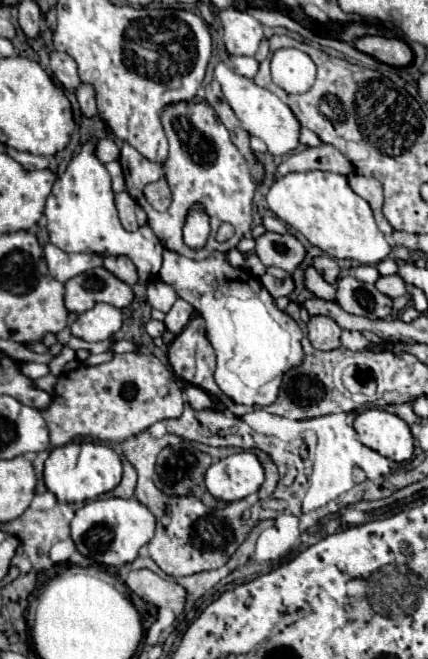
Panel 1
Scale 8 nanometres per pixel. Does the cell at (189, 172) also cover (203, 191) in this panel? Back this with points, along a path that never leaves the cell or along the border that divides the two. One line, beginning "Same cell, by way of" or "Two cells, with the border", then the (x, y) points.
Same cell, by way of (200, 179)

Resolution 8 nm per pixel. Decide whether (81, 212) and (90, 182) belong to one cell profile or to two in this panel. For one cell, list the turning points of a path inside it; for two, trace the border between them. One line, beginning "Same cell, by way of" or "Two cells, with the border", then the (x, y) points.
Same cell, by way of (89, 198)

